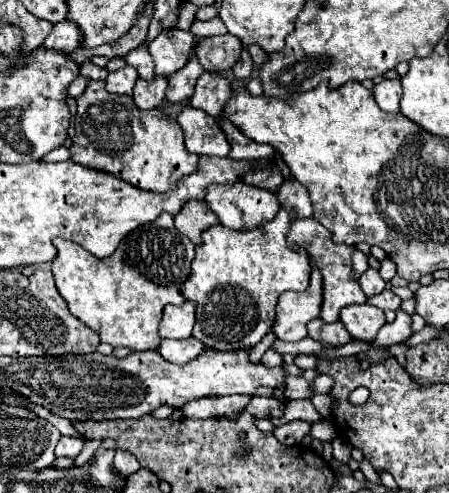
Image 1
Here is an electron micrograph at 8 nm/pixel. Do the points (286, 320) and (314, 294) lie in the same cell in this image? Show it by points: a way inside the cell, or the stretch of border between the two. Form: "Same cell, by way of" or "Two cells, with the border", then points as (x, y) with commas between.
Same cell, by way of (303, 308)

